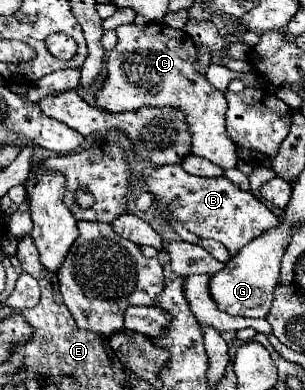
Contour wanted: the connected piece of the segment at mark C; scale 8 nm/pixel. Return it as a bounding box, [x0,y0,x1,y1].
[96,23,238,169]

